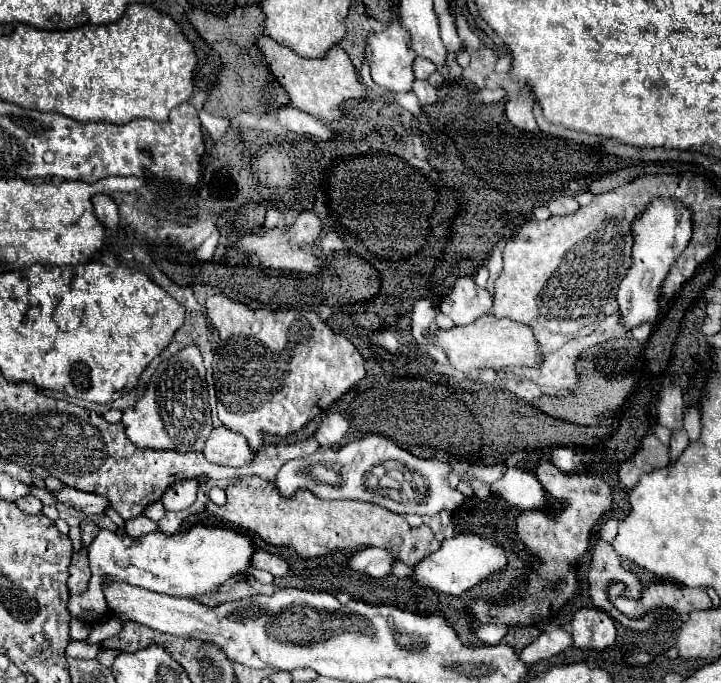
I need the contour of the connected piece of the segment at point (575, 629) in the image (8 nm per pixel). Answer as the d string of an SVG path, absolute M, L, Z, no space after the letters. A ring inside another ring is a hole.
M583 608L575 614L571 622L571 634L573 634L573 644L581 650L585 648L595 648L603 650L615 642L615 624L613 620L603 612L603 610L589 610Z

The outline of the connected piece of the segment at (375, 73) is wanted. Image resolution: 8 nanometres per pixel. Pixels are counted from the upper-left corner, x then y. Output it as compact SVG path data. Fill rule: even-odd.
M389 24L385 30L367 38L365 54L367 54L367 62L371 66L371 78L377 86L383 86L393 92L409 92L411 90L411 84L415 80L413 68L411 68L415 52L409 44L407 30L403 30L399 24Z

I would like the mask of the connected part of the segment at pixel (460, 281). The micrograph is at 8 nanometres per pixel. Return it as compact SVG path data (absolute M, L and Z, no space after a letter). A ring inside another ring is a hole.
M473 276L457 278L451 294L443 300L441 312L447 314L455 324L469 324L491 310L491 294L485 288L479 288Z

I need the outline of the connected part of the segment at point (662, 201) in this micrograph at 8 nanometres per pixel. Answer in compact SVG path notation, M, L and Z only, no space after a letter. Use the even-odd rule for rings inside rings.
M653 198L647 208L637 214L631 222L633 248L631 248L631 264L627 268L625 278L619 282L615 300L619 304L619 322L623 328L633 330L641 324L653 324L661 312L663 284L669 270L675 264L675 258L683 254L693 236L693 214L679 198Z

